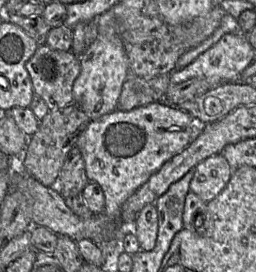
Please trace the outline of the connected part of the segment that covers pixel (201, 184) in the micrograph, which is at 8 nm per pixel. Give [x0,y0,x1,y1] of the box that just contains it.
[190,154,233,203]

